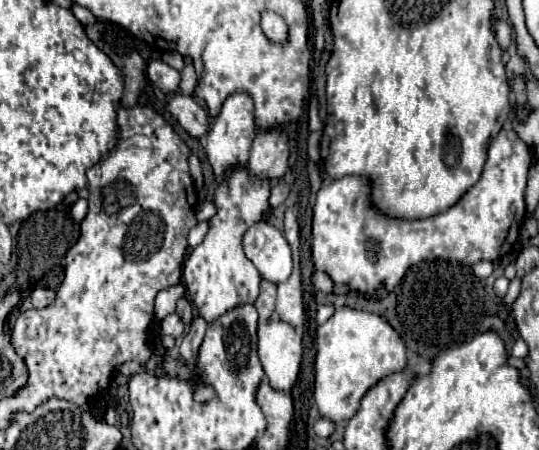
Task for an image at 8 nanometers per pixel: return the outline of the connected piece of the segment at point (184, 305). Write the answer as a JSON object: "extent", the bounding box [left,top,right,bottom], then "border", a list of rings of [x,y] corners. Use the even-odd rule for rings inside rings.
{"extent":[177,297,193,325],"border":[[[183,297],[183,299],[179,299],[179,303],[177,303],[177,315],[183,319],[183,323],[185,325],[189,325],[191,323],[191,319],[193,319],[193,309],[191,309],[191,303]]]}

